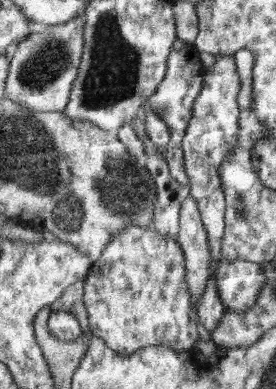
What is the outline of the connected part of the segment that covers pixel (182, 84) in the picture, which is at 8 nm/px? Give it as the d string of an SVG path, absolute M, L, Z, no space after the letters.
M181 38L175 42L173 51L168 61L168 72L166 79L157 88L157 91L146 104L146 108L157 113L159 117L163 117L169 125L171 133L171 141L165 151L166 161L170 167L170 175L183 185L190 185L190 178L186 173L186 157L183 147L183 141L186 137L187 129L194 117L195 101L198 100L199 94L206 83L206 71L203 69L200 51L191 42L183 41Z

